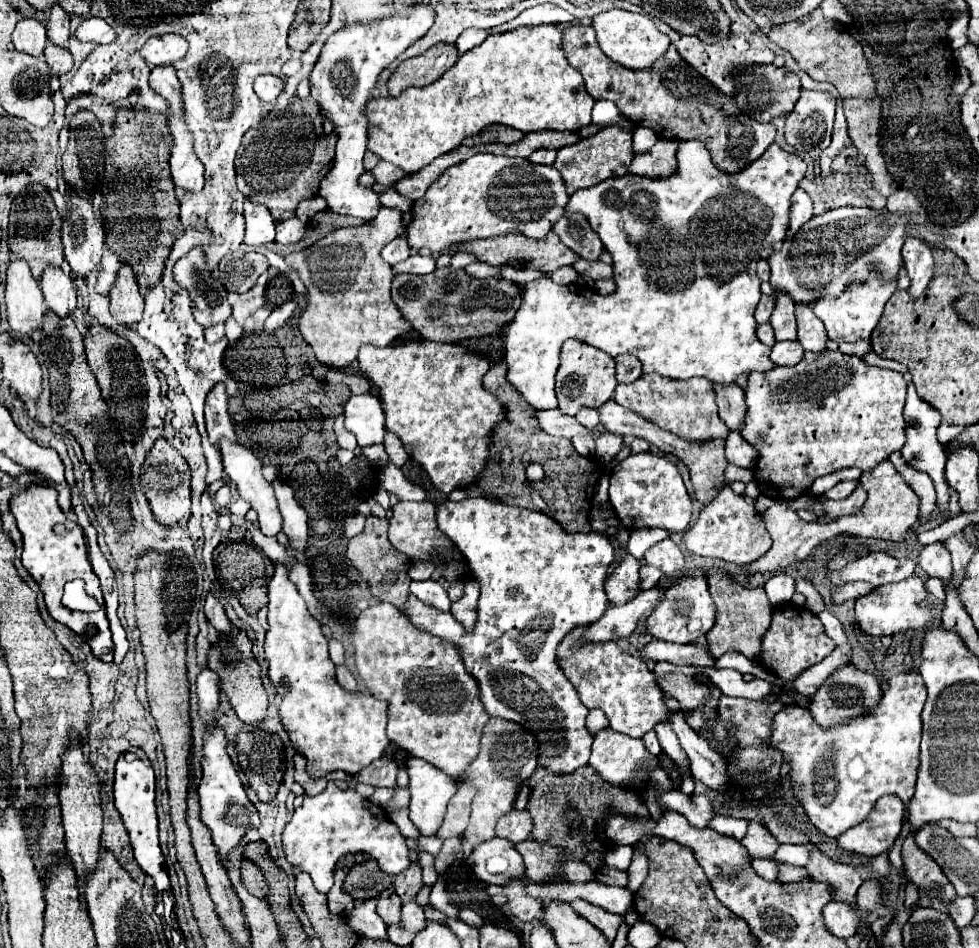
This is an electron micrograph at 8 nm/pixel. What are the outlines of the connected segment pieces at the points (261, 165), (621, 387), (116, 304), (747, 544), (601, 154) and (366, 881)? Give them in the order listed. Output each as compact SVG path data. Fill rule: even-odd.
M313 98L295 100L287 110L267 114L257 128L245 132L235 160L237 188L251 202L265 204L275 222L295 218L297 204L319 192L319 182L333 166L335 134L323 132L319 104Z
M641 376L633 384L619 384L615 388L614 400L617 404L651 420L659 428L669 430L675 436L683 436L685 440L711 440L711 438L727 438L727 428L717 414L715 390L709 380L693 378L693 380L665 380L663 376Z
M121 264L117 282L109 294L111 298L111 316L117 318L117 324L129 328L143 318L143 298L135 274L127 264Z
M725 486L719 492L717 500L709 504L709 508L701 510L699 520L695 522L691 530L687 530L683 542L687 550L691 550L693 554L707 556L707 558L719 558L725 562L733 562L737 566L749 564L761 558L771 548L771 536L765 530L765 524L759 512L743 496L733 494L729 486Z
M603 128L601 132L597 132L591 138L579 140L573 146L565 146L565 148L557 150L557 160L553 166L561 172L567 186L589 188L589 186L595 186L607 178L625 176L631 160L633 160L631 134L621 132L619 128Z
M367 860L359 866L353 866L343 882L343 890L351 894L357 902L377 896L381 890L393 884L395 876L385 874L375 860Z

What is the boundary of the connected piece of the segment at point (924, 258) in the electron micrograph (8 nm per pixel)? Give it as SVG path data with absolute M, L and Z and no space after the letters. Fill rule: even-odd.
M907 238L903 244L903 256L905 256L905 270L911 280L909 296L919 298L933 276L931 248L919 238Z

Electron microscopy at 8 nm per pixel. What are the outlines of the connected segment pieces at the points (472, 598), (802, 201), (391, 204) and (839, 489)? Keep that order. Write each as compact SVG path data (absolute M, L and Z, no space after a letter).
M471 578L465 584L463 598L451 604L451 614L455 616L455 620L467 632L471 632L475 628L475 624L477 624L477 601L479 595L479 582L475 578Z
M801 188L793 194L793 200L791 200L791 232L797 232L813 214L813 204L811 204L811 198L807 196L807 192L803 192Z
M387 186L387 188L379 194L379 202L381 202L381 206L385 206L385 208L397 208L397 210L401 210L401 212L409 212L411 206L413 206L413 200L401 196L401 194L395 190L395 186Z
M851 480L851 482L839 482L835 488L827 490L825 496L831 498L831 500L843 500L843 498L847 498L847 496L853 494L853 490L857 488L857 484L859 484L857 480Z

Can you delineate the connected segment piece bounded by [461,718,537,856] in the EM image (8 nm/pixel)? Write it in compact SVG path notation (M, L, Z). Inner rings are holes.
M491 718L483 728L479 758L469 766L469 770L465 770L465 776L461 776L463 782L469 782L477 788L471 806L471 822L467 826L467 832L463 832L463 850L461 850L463 856L467 856L477 844L495 838L497 818L513 810L517 788L533 774L535 768L537 768L537 742L533 740L533 736L529 736L529 732L525 732L525 728L521 728L519 724L501 718Z

